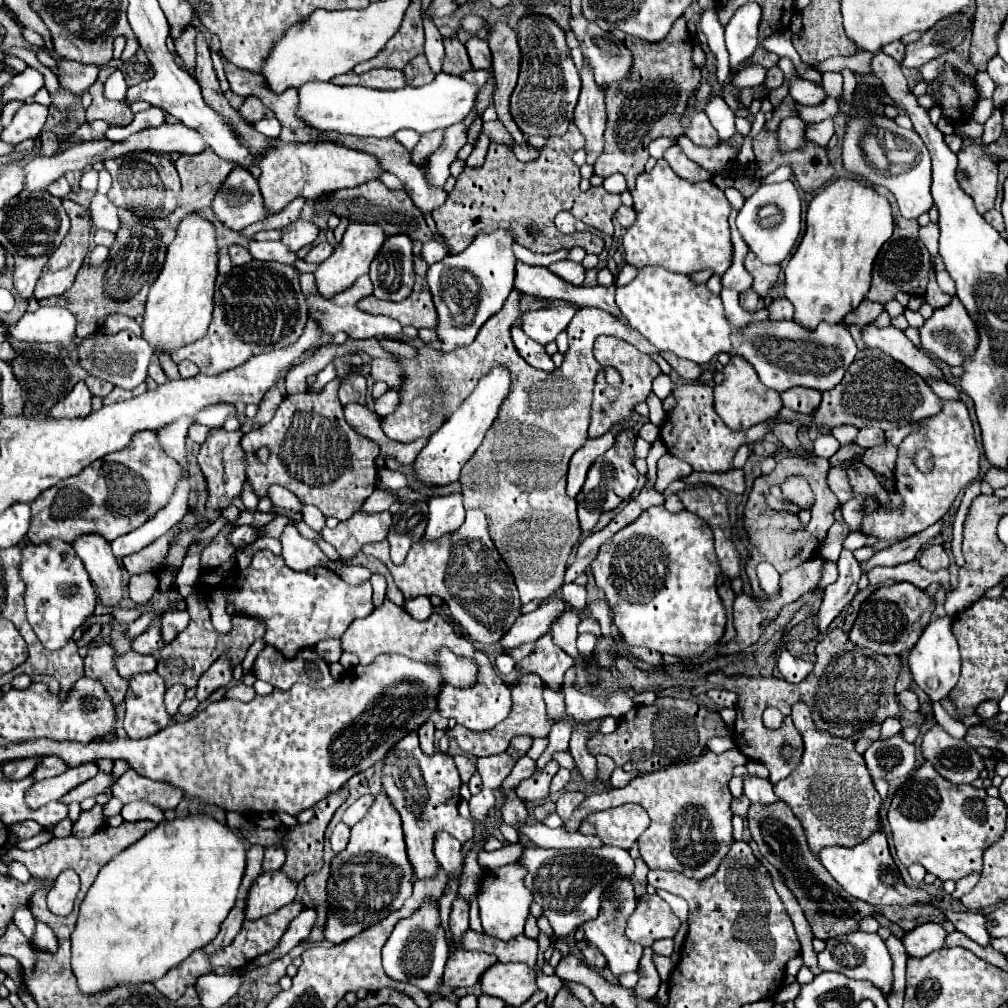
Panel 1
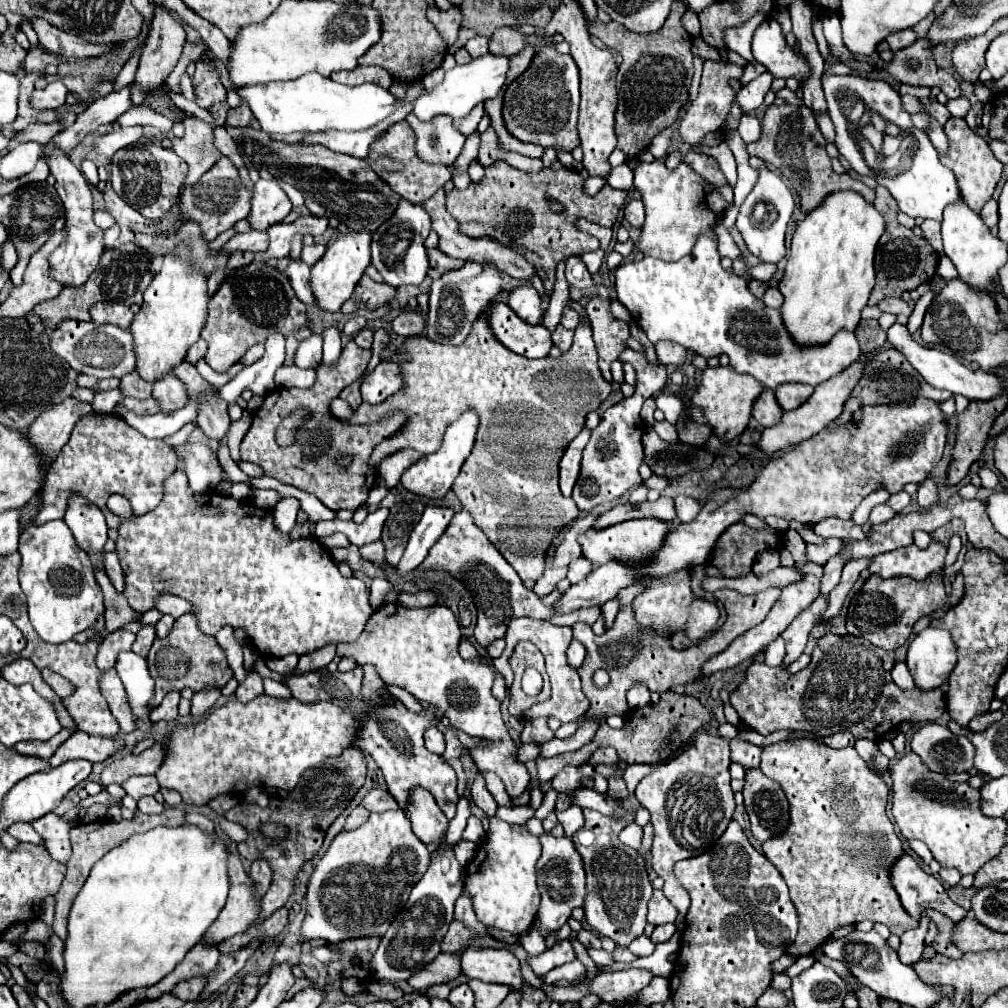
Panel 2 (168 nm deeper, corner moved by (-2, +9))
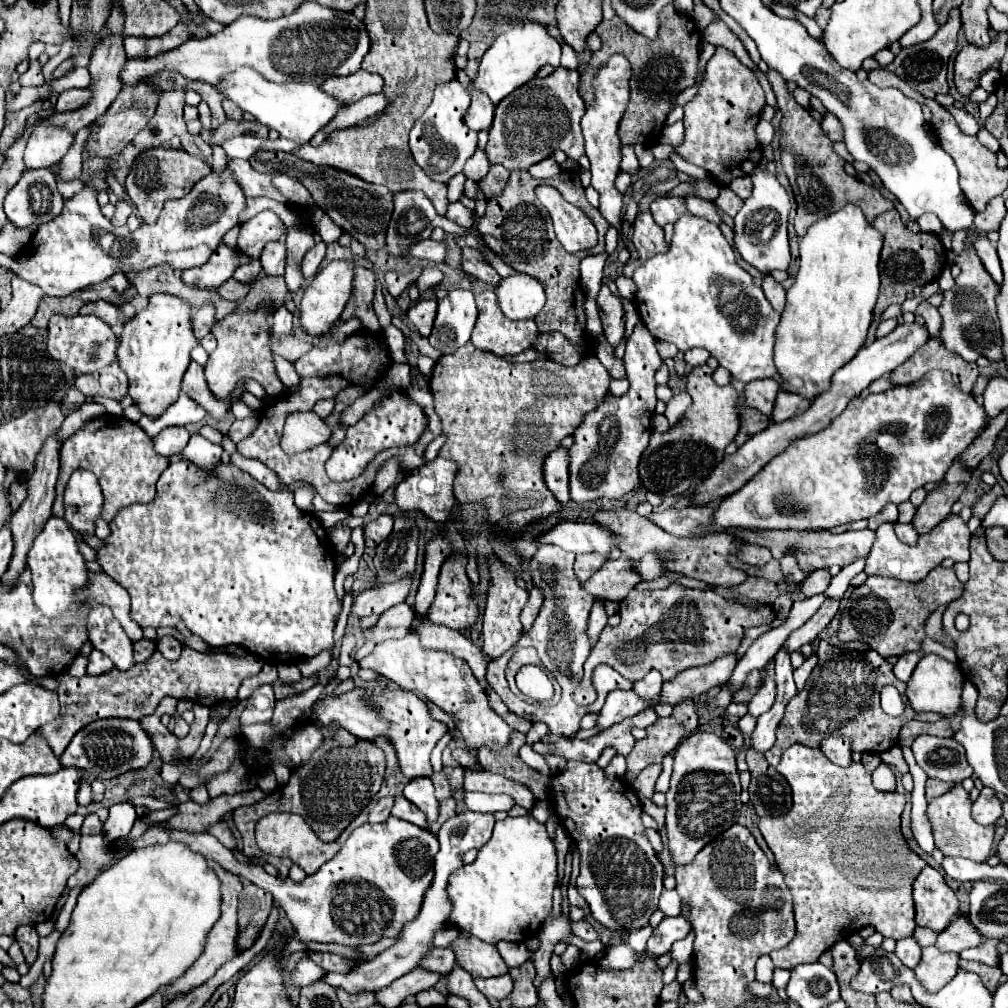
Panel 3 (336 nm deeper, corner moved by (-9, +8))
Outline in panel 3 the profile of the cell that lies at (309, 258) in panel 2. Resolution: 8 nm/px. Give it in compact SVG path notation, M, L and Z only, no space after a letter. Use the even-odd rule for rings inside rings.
M320 242L320 244L316 244L316 246L304 256L304 260L302 260L302 276L304 276L304 280L310 280L310 278L316 276L318 268L320 268L320 264L322 264L322 260L324 260L324 254L326 254L326 244Z

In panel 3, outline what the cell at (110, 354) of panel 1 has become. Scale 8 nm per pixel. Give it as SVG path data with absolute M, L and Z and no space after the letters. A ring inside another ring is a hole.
M54 314L52 322L48 324L46 346L48 346L48 354L54 360L66 362L70 368L74 368L80 374L96 372L116 360L116 334L112 332L112 328L106 322L102 322L96 316Z

